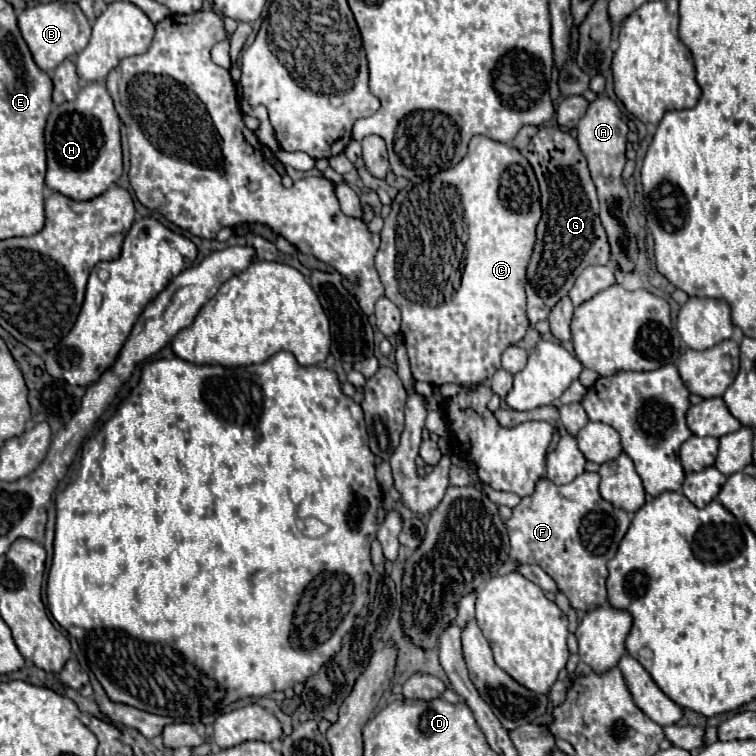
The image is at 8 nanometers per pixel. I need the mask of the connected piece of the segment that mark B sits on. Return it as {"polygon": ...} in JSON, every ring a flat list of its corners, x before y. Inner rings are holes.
{"polygon":[[50,2,50,4,28,6,18,16,18,26,24,42,32,52,36,66,46,74,50,74,62,60,78,54,88,44,92,30,92,24,88,22,80,6,74,2]]}

